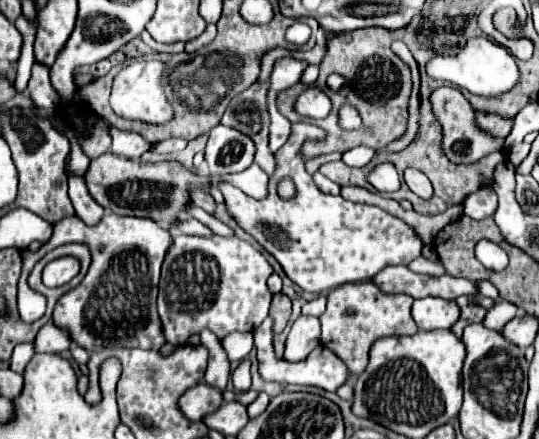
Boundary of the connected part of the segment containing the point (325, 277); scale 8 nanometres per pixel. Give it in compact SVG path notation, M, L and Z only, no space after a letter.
M297 122L291 126L289 140L275 152L277 170L273 176L269 176L267 200L273 200L273 194L277 196L277 182L283 176L289 176L295 182L295 198L285 202L277 196L277 202L265 202L265 198L255 200L229 182L219 184L219 190L225 198L225 208L235 222L271 256L275 256L291 282L313 294L323 294L347 282L371 280L385 266L409 264L413 258L421 256L425 246L419 234L407 222L391 216L379 206L349 202L341 196L323 194L315 188L311 174L307 174L303 166L301 146L321 130L309 122Z

